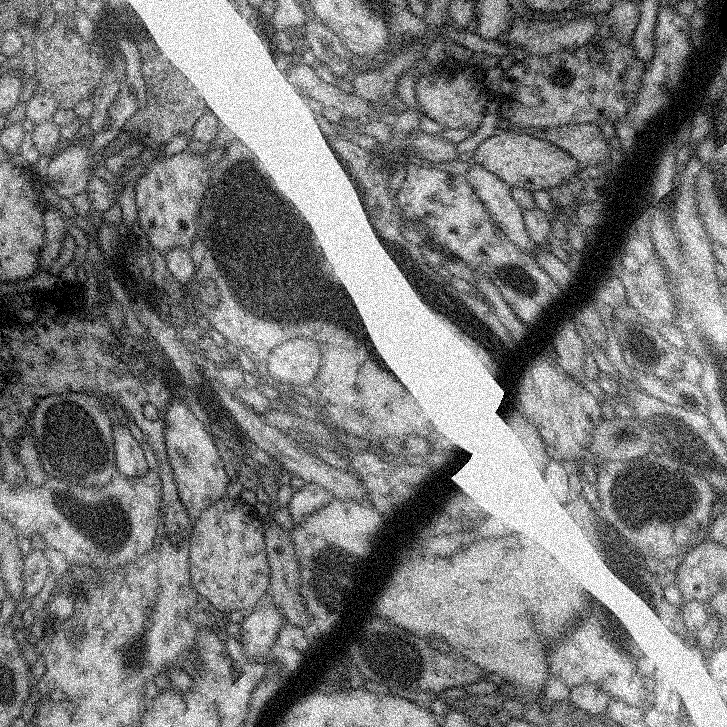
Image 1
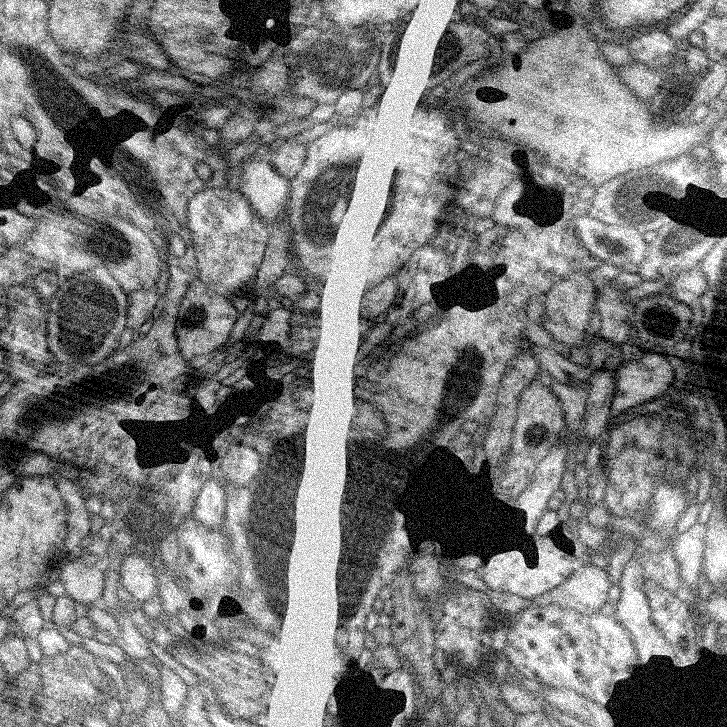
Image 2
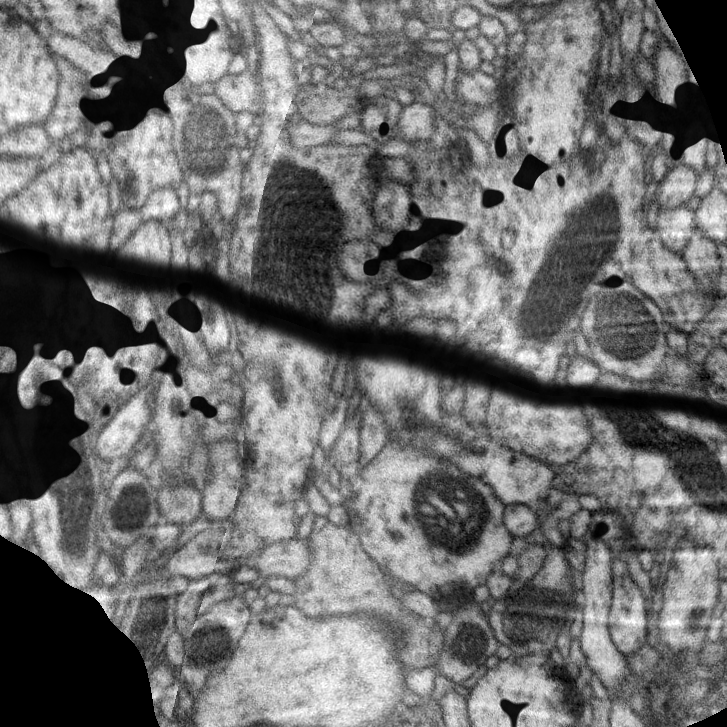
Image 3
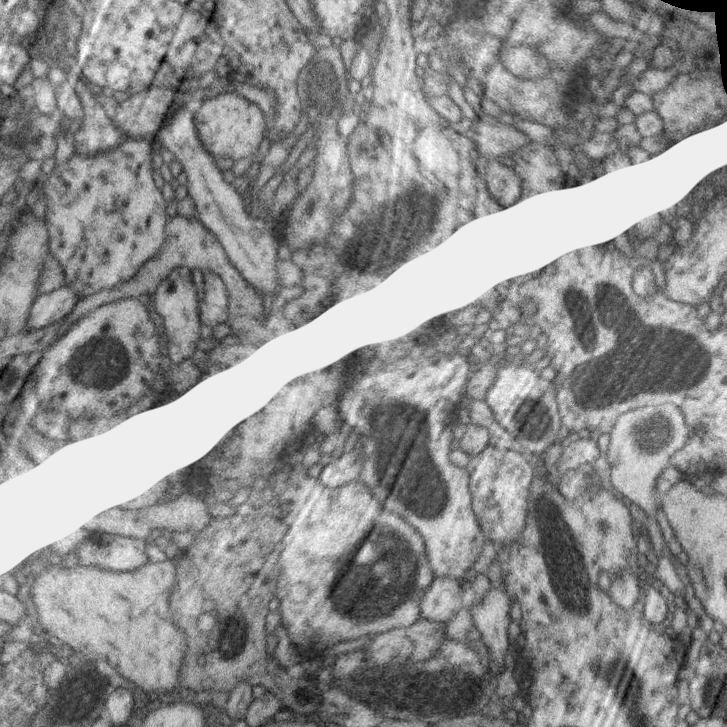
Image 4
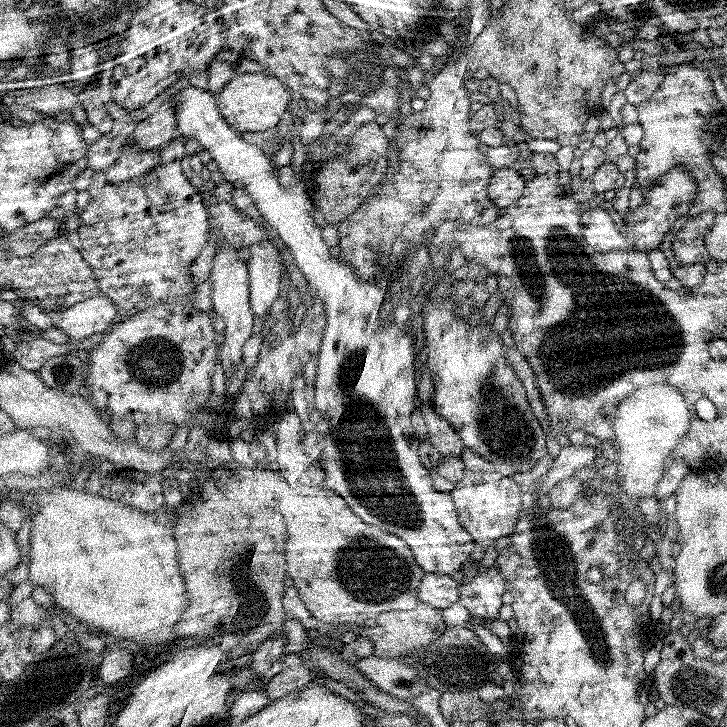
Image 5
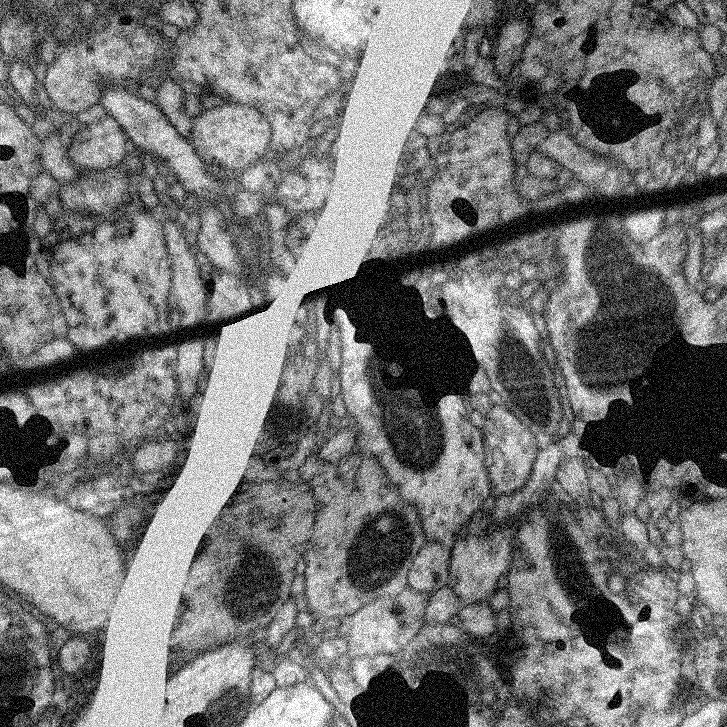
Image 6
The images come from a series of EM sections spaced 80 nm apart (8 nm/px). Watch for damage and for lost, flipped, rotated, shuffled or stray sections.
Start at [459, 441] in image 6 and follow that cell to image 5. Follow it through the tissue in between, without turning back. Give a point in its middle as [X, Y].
[357, 412]

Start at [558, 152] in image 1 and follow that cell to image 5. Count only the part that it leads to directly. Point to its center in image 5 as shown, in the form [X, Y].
[250, 102]

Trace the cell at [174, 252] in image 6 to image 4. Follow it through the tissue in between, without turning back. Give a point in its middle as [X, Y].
[176, 302]

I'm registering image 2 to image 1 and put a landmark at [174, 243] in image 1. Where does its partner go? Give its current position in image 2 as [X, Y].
[210, 521]

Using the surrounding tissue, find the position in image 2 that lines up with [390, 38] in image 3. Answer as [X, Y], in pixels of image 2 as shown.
[133, 673]

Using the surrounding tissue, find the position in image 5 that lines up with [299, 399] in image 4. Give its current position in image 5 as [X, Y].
[297, 349]

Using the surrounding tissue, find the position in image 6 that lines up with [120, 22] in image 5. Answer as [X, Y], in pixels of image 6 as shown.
[55, 9]

